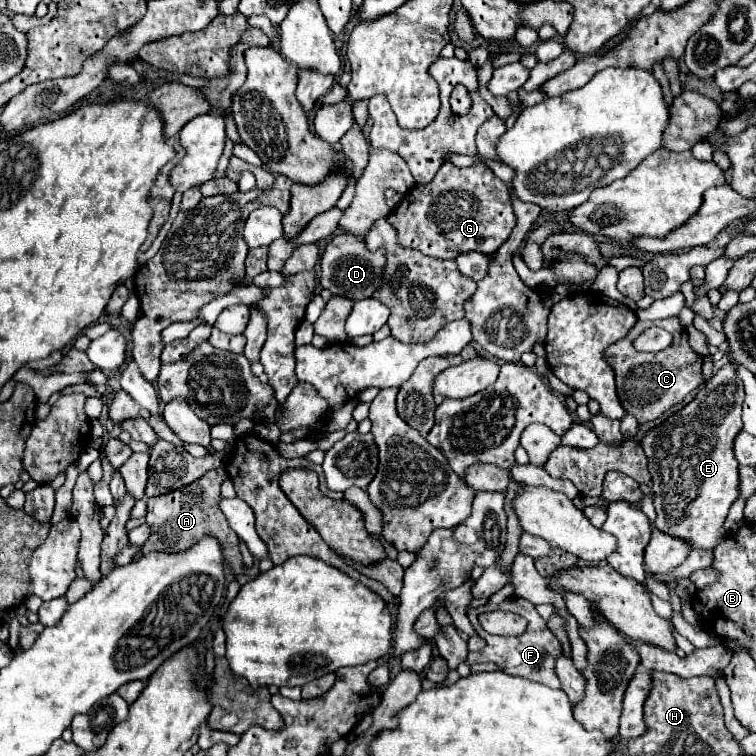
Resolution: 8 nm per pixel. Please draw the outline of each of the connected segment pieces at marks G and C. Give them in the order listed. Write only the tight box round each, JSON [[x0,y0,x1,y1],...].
[[389,161,517,259],[605,317,705,425]]

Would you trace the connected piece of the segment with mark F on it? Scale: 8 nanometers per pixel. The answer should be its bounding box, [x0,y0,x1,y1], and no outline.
[465,595,561,689]

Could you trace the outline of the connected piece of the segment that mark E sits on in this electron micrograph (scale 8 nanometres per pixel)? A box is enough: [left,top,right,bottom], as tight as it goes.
[641,363,743,549]

